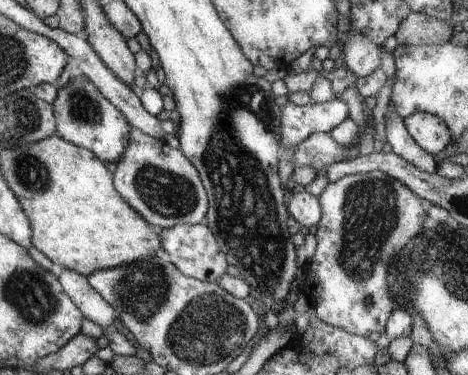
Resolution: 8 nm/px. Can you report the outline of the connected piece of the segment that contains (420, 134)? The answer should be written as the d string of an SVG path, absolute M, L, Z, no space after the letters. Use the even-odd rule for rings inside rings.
M416 112L404 118L403 123L417 145L429 155L439 154L452 143L452 133L438 115Z

